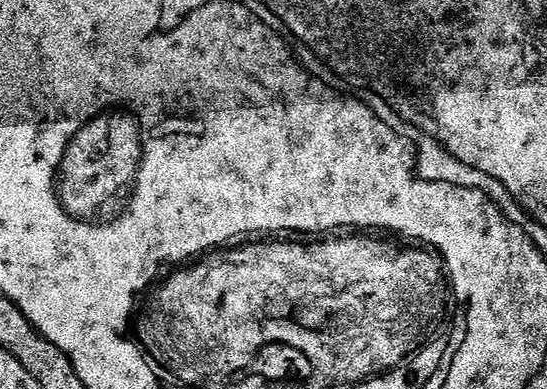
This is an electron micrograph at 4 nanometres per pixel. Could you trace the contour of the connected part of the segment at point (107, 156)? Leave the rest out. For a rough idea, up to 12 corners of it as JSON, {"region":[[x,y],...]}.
{"region":[[112,109],[75,146],[75,218],[126,208],[143,136]]}

